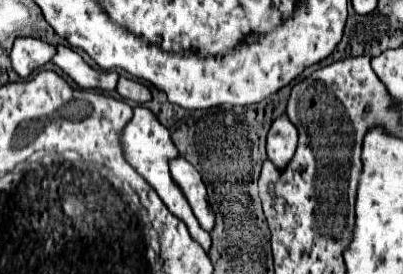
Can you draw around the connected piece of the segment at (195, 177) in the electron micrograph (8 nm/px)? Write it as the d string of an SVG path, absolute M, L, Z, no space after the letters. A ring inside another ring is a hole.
M180 156L170 162L170 174L176 180L176 184L180 186L180 190L184 192L184 196L188 198L192 212L198 218L200 226L206 232L210 232L214 228L216 216L212 210L208 210L208 192L206 192L206 186L202 182L198 170Z

